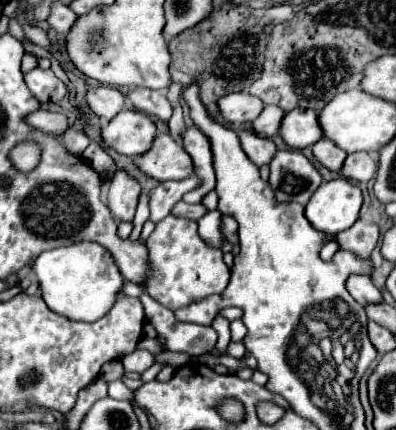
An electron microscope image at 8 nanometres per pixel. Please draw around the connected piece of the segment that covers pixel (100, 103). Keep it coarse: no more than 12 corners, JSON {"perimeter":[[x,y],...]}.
{"perimeter":[[108,85],[90,87],[86,101],[104,123],[124,109],[124,95]]}

